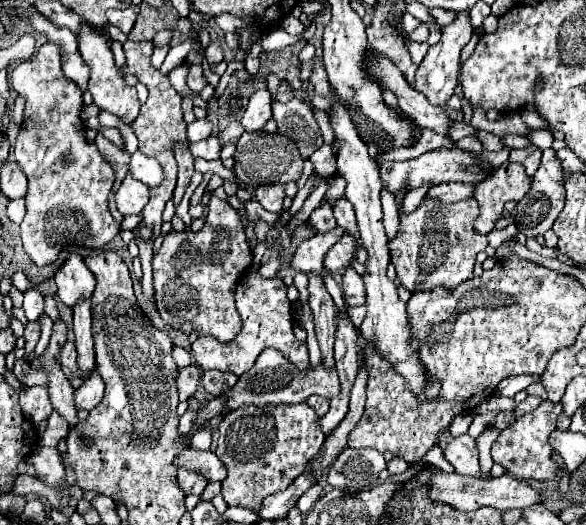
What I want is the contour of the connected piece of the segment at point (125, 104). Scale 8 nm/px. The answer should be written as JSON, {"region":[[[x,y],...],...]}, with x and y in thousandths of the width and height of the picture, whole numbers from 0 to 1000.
{"region":[[[142,53],[142,69],[135,69],[135,99],[142,107],[142,114],[152,122],[155,130],[155,149],[152,149],[152,175],[162,187],[162,198],[196,221],[203,221],[213,236],[227,236],[234,217],[237,217],[237,187],[227,164],[217,164],[203,130],[193,118],[193,103],[189,91],[183,84],[183,76],[176,76],[176,69],[169,69],[169,61],[155,61],[155,53]]]}

